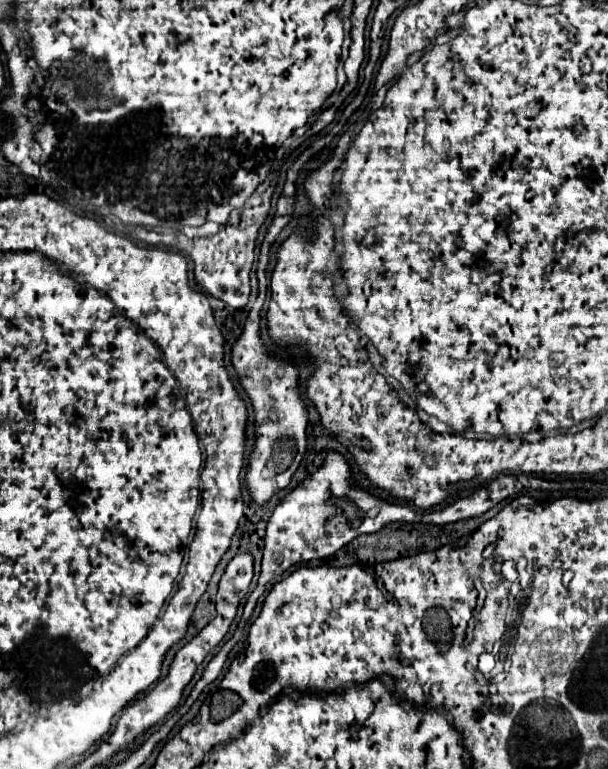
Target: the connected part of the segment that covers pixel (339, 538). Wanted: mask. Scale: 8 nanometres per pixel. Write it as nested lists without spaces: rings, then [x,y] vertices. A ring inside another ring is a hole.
[[[330,453],[324,461],[324,465],[302,485],[298,485],[292,493],[284,497],[284,501],[274,509],[268,525],[266,525],[266,537],[264,537],[264,555],[262,555],[262,571],[260,579],[256,585],[256,591],[248,597],[244,605],[242,615],[243,621],[247,621],[250,613],[256,606],[258,597],[264,593],[268,583],[274,579],[282,577],[290,567],[300,565],[310,559],[324,559],[334,555],[340,547],[350,543],[362,533],[376,533],[388,523],[396,521],[406,521],[406,523],[416,523],[416,521],[426,521],[426,523],[436,523],[440,525],[440,513],[416,513],[410,507],[404,505],[390,505],[380,501],[378,497],[354,487],[350,467],[346,459],[338,453]],[[348,497],[356,505],[354,515],[346,515],[344,509],[332,505],[332,501]]]

